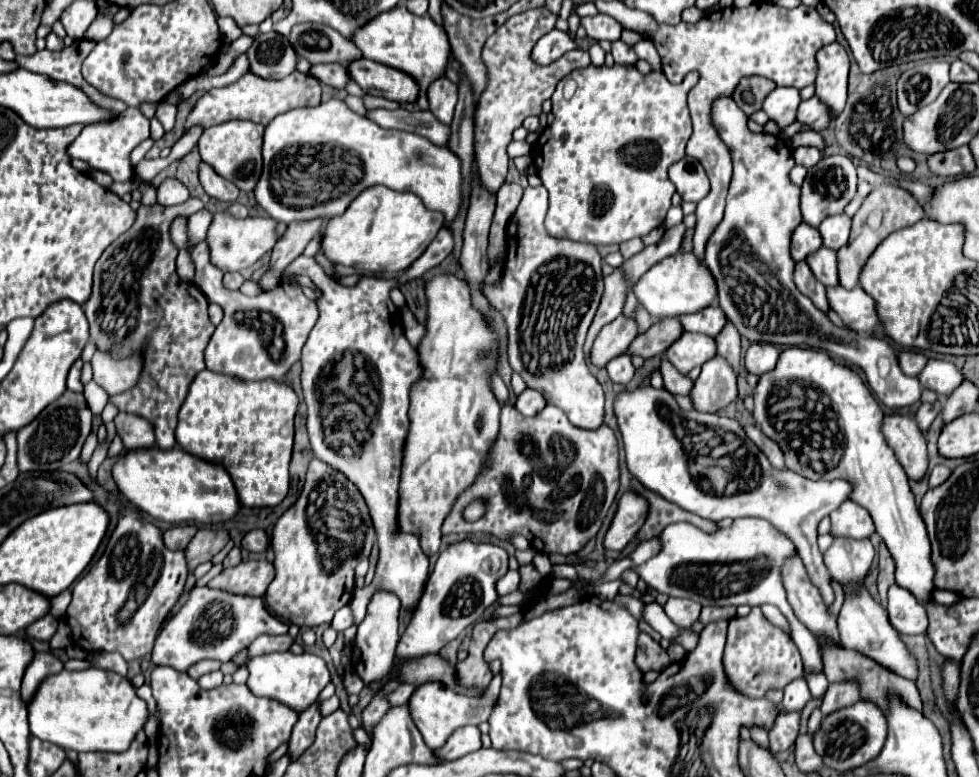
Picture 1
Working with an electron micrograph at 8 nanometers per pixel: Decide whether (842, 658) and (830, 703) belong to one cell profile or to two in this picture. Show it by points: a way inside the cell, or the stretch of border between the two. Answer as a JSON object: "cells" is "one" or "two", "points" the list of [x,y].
{"cells":"two","points":[[830,683],[843,681],[844,679],[850,678],[856,680],[857,682],[860,682],[860,689],[862,692],[861,699]]}

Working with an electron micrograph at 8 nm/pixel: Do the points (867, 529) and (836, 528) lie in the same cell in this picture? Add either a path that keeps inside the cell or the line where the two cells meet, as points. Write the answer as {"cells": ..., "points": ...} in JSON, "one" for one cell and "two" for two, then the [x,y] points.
{"cells":"one","points":[[853,523]]}

